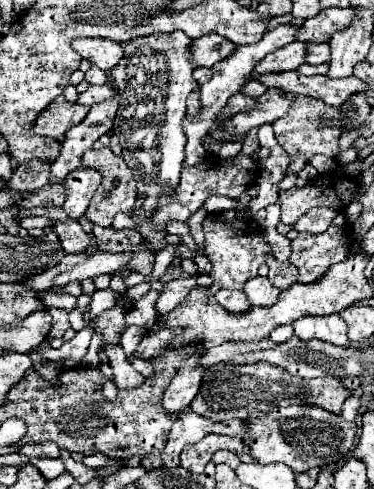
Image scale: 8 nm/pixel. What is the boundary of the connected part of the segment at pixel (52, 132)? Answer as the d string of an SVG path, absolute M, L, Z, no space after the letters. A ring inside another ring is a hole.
M59 95L53 103L49 103L39 113L39 117L33 125L33 133L61 141L61 137L65 137L65 131L71 129L73 125L81 123L87 113L89 113L89 107L69 103L63 95Z

